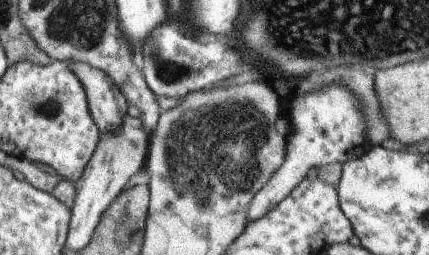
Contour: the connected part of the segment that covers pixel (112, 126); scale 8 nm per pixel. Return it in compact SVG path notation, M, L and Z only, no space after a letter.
M68 61L67 68L84 85L88 107L100 134L118 133L127 113L128 99L104 71L84 61Z

